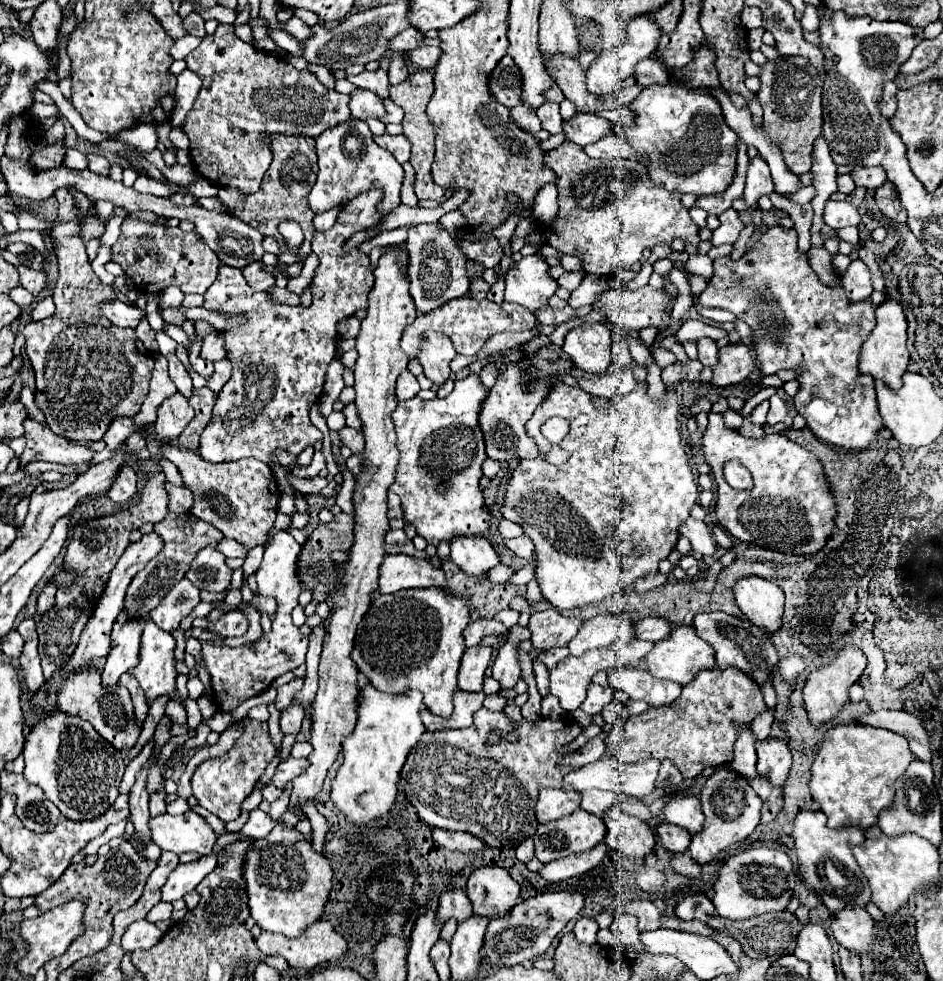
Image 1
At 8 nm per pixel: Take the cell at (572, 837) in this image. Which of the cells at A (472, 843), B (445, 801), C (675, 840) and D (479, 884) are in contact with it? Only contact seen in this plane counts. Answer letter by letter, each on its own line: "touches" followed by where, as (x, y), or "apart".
A: apart
B: touches (536, 831)
C: apart
D: apart

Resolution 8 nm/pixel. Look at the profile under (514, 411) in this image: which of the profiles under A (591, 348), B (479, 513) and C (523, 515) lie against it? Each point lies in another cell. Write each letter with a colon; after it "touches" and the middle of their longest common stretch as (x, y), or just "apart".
A: touches (567, 355)
B: touches (480, 427)
C: touches (532, 415)

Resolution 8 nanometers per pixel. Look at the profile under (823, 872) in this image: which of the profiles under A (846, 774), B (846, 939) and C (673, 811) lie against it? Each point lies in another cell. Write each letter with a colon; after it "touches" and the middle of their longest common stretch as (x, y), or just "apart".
A: touches (837, 828)
B: touches (850, 906)
C: apart

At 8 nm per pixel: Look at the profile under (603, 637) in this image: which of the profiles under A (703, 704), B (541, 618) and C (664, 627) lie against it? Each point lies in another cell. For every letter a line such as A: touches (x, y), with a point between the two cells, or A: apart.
A: apart
B: touches (575, 634)
C: touches (634, 629)

